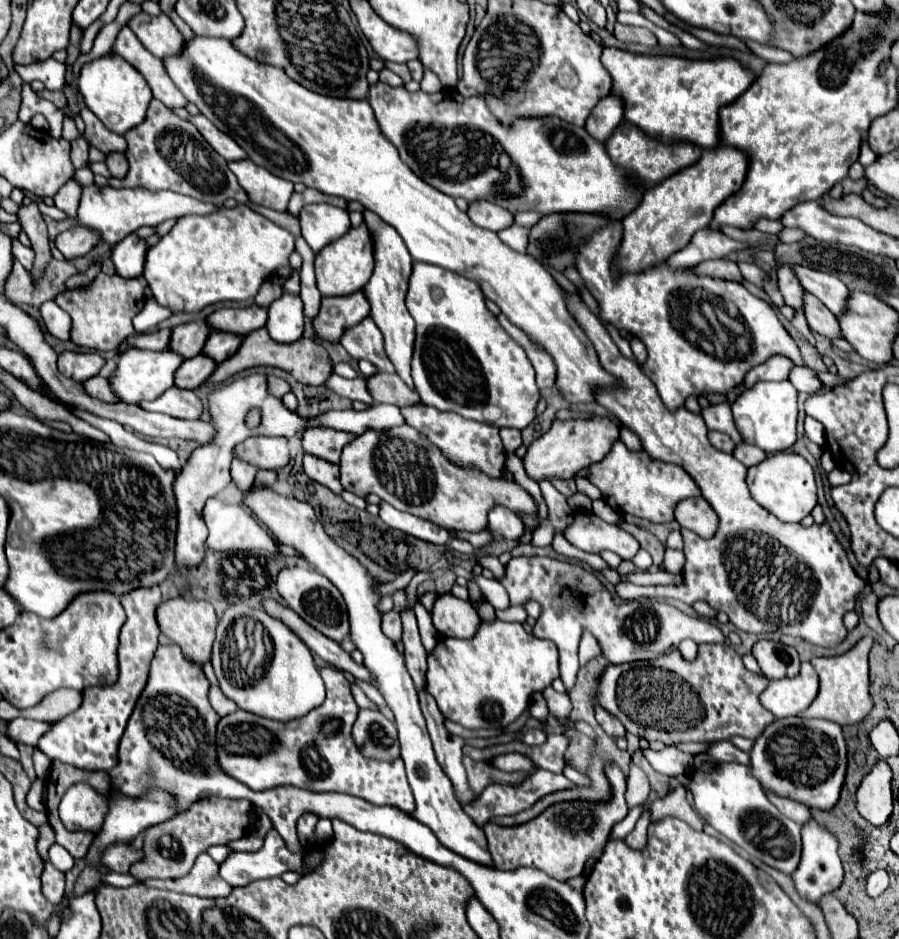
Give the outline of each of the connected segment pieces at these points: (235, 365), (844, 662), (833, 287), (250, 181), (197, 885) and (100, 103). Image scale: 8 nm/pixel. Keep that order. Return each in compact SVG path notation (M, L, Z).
M258 328L258 330L250 332L242 340L242 346L236 350L234 356L226 358L224 362L220 362L216 366L216 370L212 372L212 376L208 378L208 382L210 384L222 384L230 376L234 376L234 374L238 374L238 372L242 372L246 368L254 368L254 366L274 366L274 368L286 370L298 382L302 382L306 386L320 386L330 376L330 372L332 372L332 366L330 366L330 360L328 360L328 352L318 342L300 338L298 342L292 342L292 344L278 344L272 338L268 338L266 328Z
M864 636L854 648L850 648L846 654L832 656L832 658L812 658L810 664L818 672L820 678L820 690L812 706L802 712L804 718L824 718L830 722L836 722L840 726L858 724L864 720L864 716L872 710L870 700L870 682L868 682L868 652L872 648L872 638Z
M794 266L792 270L798 272L798 278L802 280L802 286L814 294L832 314L842 316L848 312L848 300L850 300L850 290L846 288L846 284L842 284L838 278L826 274L826 272L818 272L812 268L804 268L804 266Z
M252 160L230 162L228 166L253 203L280 212L287 211L288 201L294 192L294 184L290 180L274 176L268 169L256 166Z
M200 854L194 862L194 868L182 878L148 880L148 884L158 886L158 888L168 888L174 892L182 892L182 894L202 896L202 898L222 898L222 896L228 896L232 890L228 882L220 878L218 864L208 854Z
M112 52L84 64L80 70L78 86L86 100L86 106L104 122L108 130L118 134L124 134L126 130L138 126L146 116L148 102L152 100L150 86L146 84L142 74L130 62L122 60L118 54Z

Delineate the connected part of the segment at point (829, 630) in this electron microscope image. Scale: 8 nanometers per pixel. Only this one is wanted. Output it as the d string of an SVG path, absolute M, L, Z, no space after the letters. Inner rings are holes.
M566 294L566 298L570 312L596 346L604 370L614 374L620 382L616 388L598 390L598 404L614 414L622 426L632 430L652 458L682 466L720 518L720 530L710 540L682 530L688 564L684 564L684 582L680 586L636 586L632 582L620 582L616 592L626 600L676 598L688 606L706 602L716 612L726 612L730 622L744 632L760 634L776 630L816 646L836 648L848 634L842 618L846 612L854 610L866 580L852 570L830 526L826 522L822 526L812 524L810 528L784 524L756 504L746 486L746 466L732 454L718 452L708 442L708 428L702 416L686 408L670 412L660 400L654 382L642 372L642 366L622 356L588 306L578 296Z

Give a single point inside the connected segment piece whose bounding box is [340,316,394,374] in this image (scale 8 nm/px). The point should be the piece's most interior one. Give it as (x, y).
(364, 341)

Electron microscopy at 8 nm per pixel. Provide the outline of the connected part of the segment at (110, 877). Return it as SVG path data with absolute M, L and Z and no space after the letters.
M104 872L104 876L102 876L102 880L104 880L104 884L110 884L110 886L132 886L132 884L136 884L138 880L128 872L128 874L118 874L118 872Z

